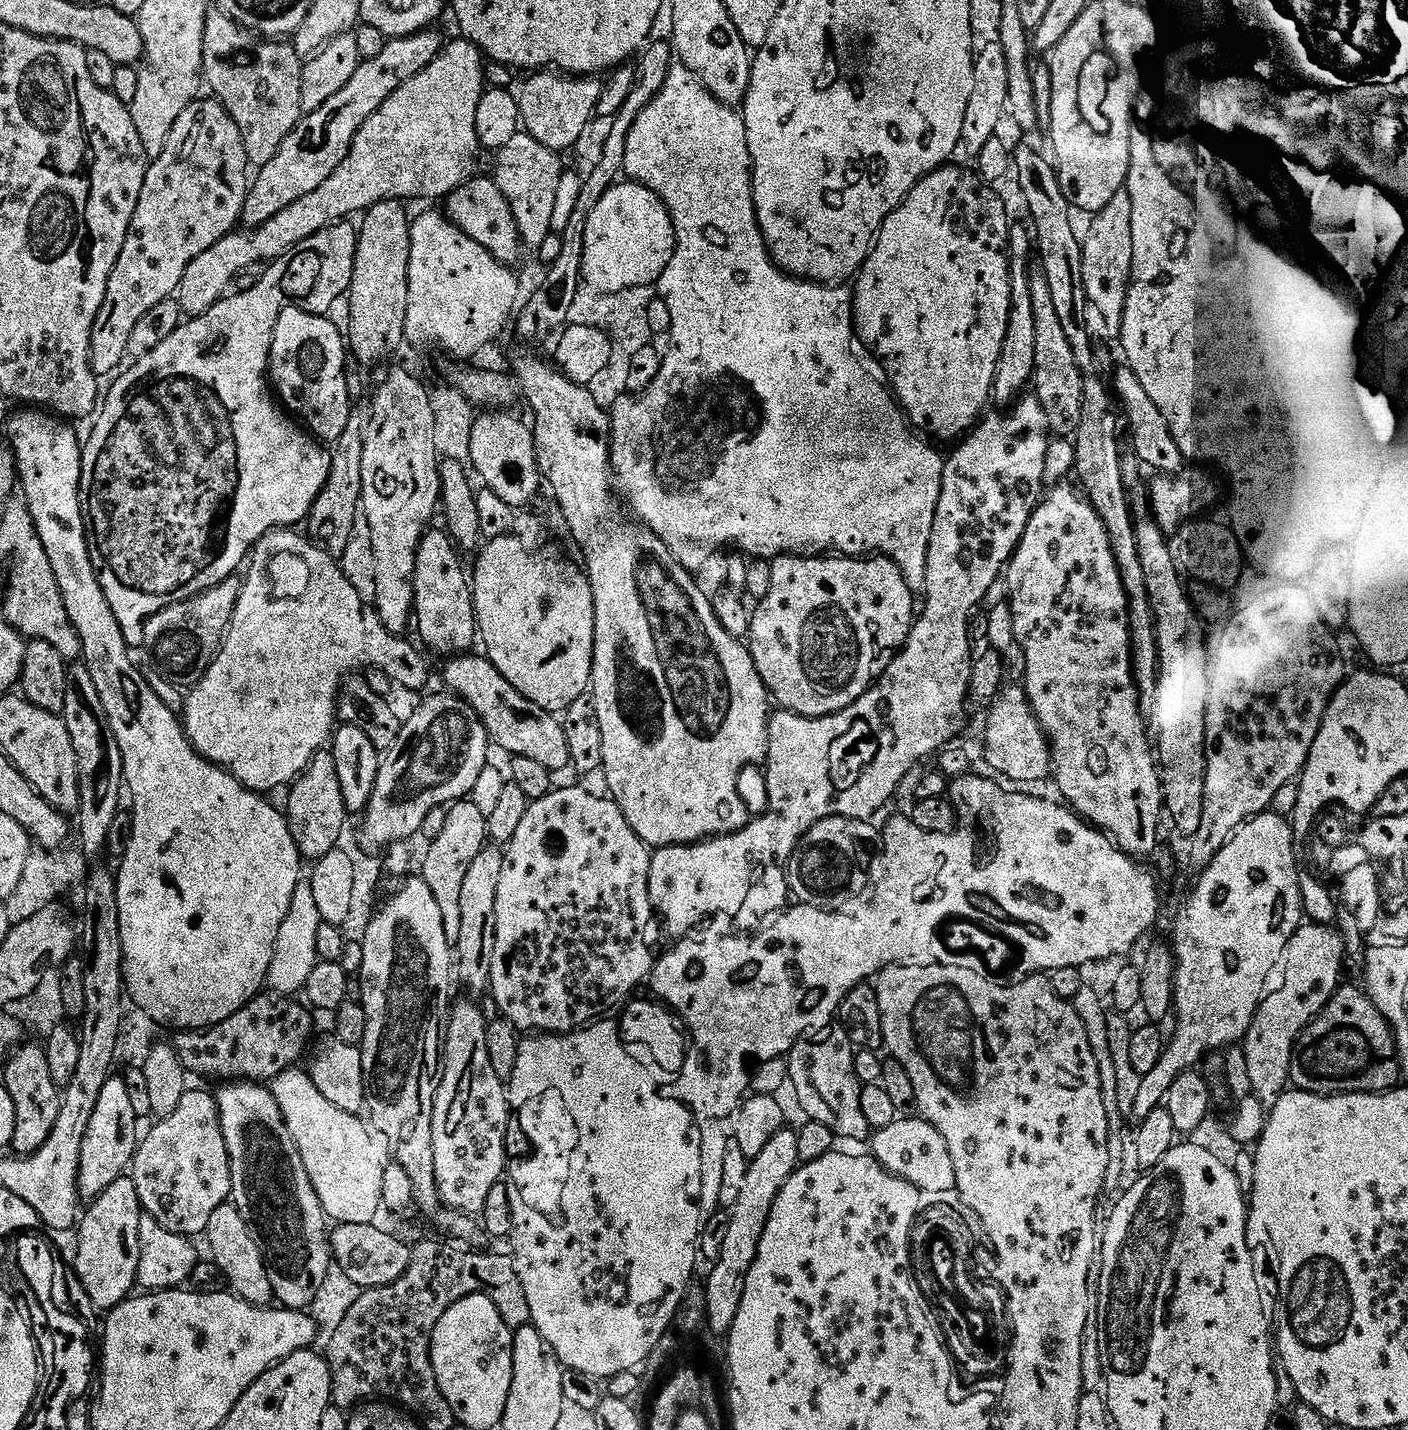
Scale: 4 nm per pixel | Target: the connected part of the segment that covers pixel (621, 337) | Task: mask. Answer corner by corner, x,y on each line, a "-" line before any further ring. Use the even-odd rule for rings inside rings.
581,284
571,298
566,321
572,325
590,326
607,331
613,338
613,363
626,366
630,358
638,354
643,346
652,342
654,335
648,323
646,308
653,296
653,291
649,287
632,287
616,292
598,292
588,285

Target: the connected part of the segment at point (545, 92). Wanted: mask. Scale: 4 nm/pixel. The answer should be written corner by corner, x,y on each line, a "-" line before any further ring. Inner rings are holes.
536,70
525,76
528,77
521,82
520,92
515,93
523,131
538,138
538,142
542,142
542,146
554,150
557,154
564,154
567,148
572,148
579,142
584,127
592,120
592,111
597,111
600,98
600,80
592,76
561,74
556,70

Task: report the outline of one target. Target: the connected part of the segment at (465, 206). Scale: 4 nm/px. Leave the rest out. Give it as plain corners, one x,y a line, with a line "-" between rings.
471,177
455,189
446,199
447,219
457,231
486,249
497,261
515,265
520,256
522,241
513,212
499,185
492,179

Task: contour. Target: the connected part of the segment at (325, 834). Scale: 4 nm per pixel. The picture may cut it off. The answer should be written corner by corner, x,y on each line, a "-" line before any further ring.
321,750
308,763
308,767
296,777
288,796
286,815
290,834
305,861
317,862
337,849
336,843
346,821
342,786
338,786
338,774
331,751

